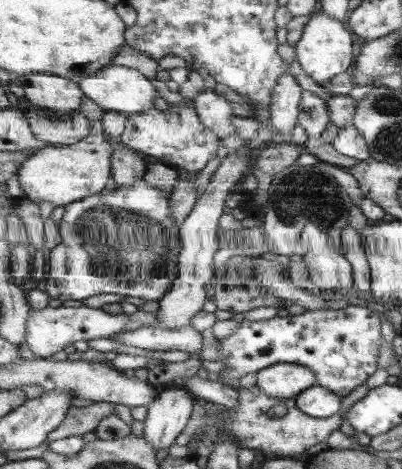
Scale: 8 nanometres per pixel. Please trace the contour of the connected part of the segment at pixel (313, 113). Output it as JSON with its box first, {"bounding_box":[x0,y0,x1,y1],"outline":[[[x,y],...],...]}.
{"bounding_box":[299,91,332,139],"outline":[[[303,91],[300,102],[299,124],[310,139],[320,139],[326,131],[326,125],[332,123],[327,108],[327,101],[320,99],[316,93]]]}

